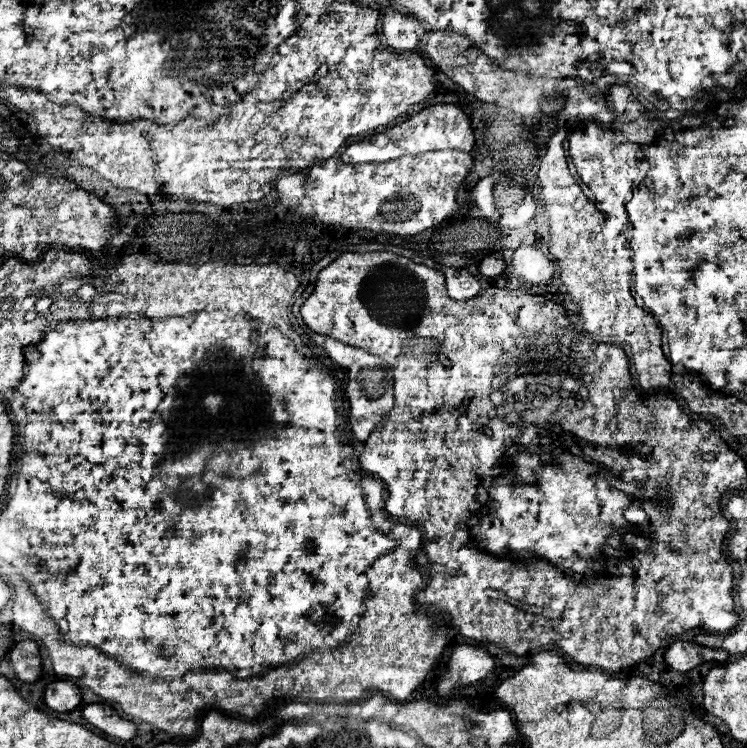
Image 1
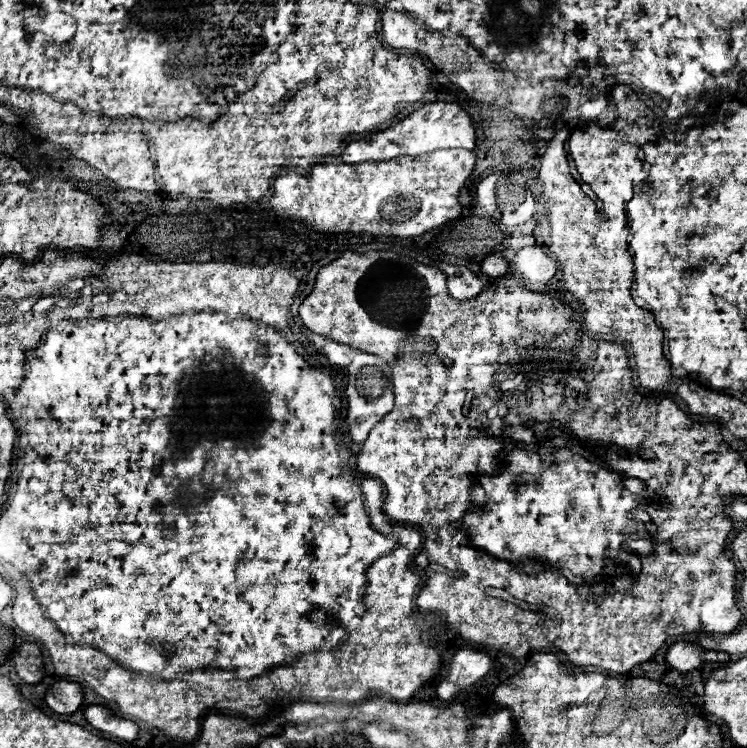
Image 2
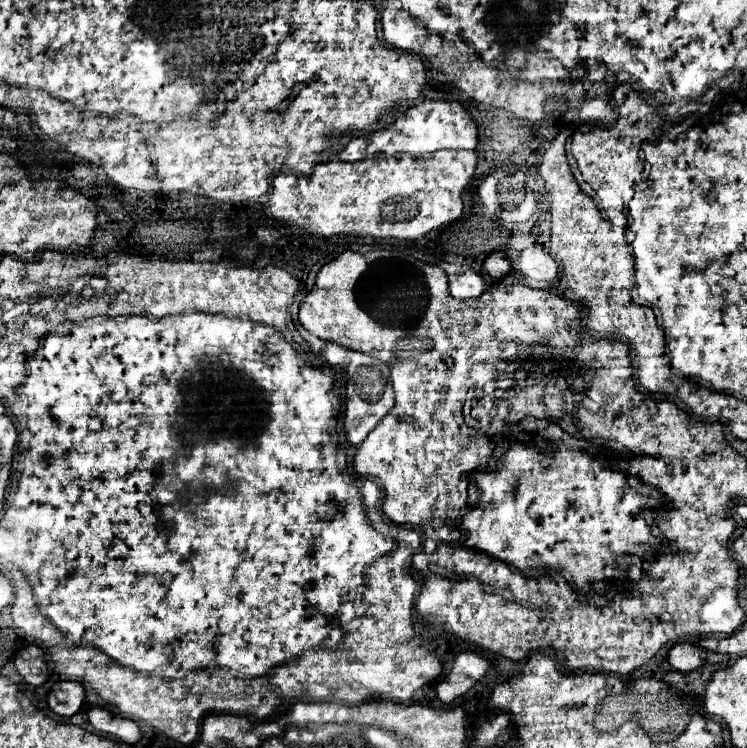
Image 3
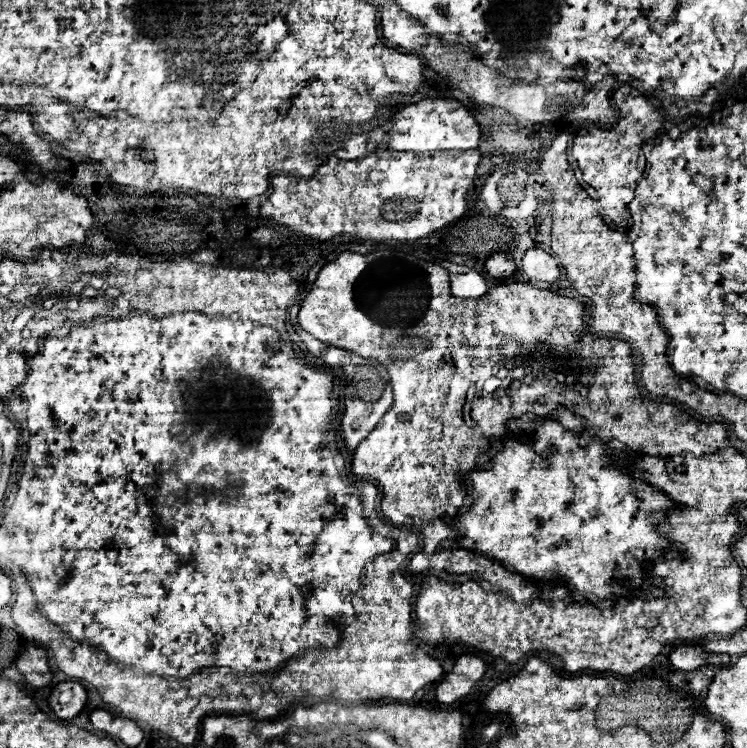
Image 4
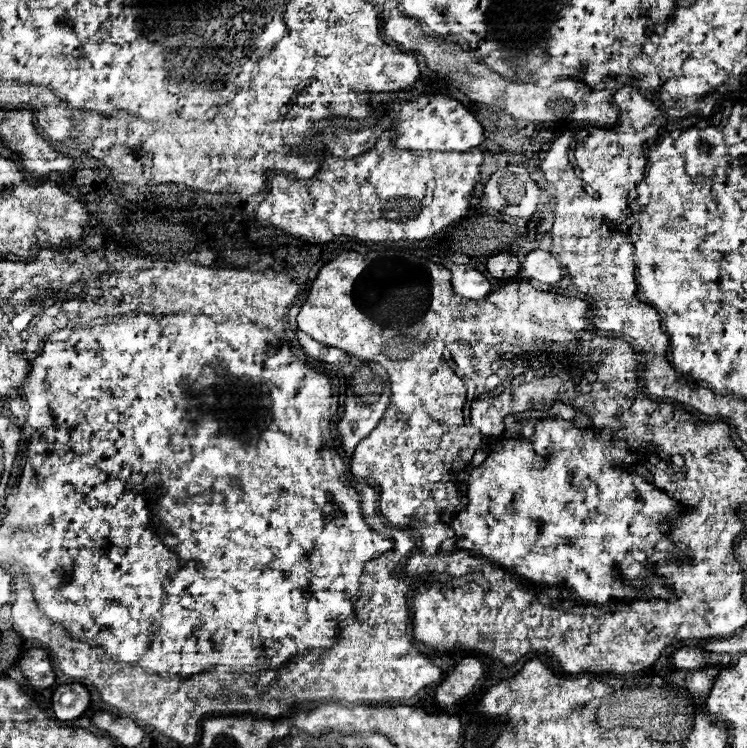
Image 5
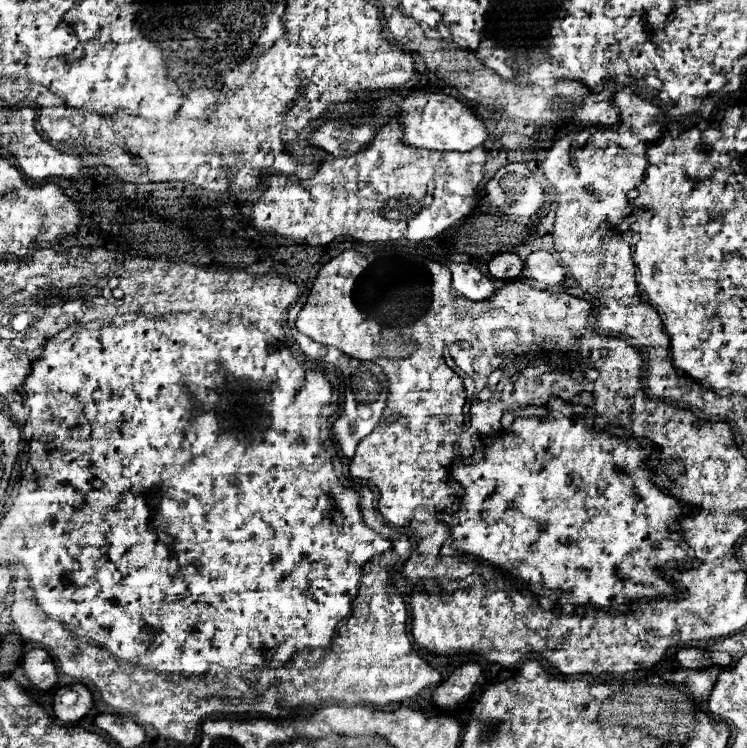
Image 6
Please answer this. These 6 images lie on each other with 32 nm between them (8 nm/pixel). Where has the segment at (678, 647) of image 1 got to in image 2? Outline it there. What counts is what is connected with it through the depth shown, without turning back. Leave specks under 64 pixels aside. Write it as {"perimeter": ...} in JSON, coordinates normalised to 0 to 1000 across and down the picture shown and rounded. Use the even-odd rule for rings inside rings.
{"perimeter":[[[905,858],[892,872],[892,885],[908,898],[924,898],[942,885],[975,885],[977,874],[945,869],[940,864],[929,864],[924,858]]]}

